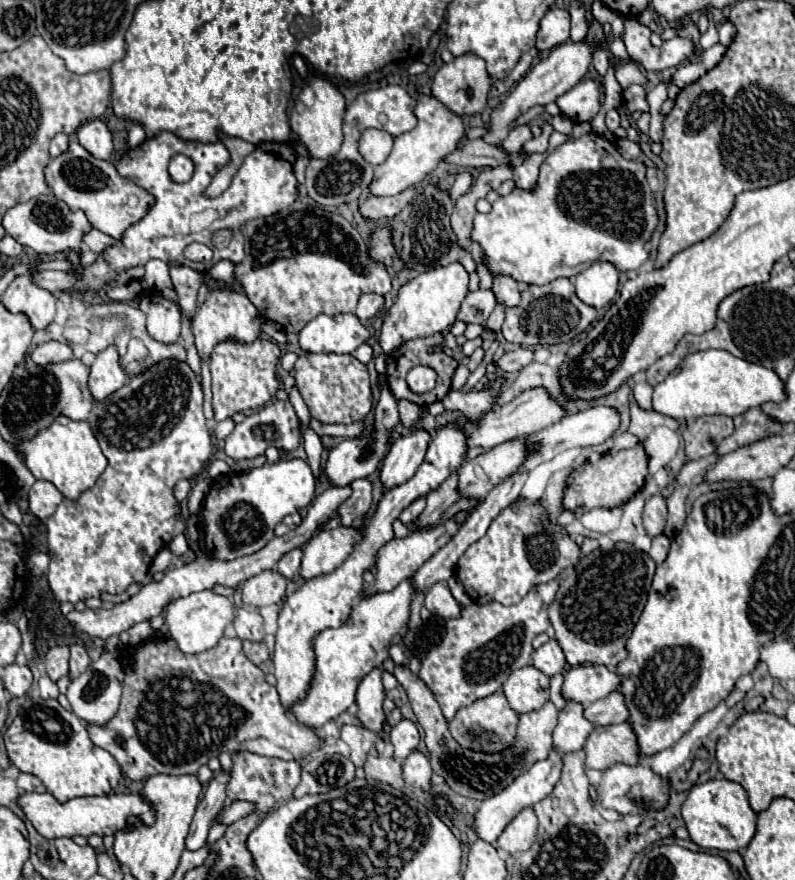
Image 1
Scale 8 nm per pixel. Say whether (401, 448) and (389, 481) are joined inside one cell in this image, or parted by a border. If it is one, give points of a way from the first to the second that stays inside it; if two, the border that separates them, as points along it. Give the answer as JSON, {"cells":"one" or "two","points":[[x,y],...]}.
{"cells":"one","points":[[396,471]]}

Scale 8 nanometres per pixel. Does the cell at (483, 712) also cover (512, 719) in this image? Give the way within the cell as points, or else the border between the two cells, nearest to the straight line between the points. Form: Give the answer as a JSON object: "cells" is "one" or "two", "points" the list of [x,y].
{"cells":"one","points":[[498,716]]}

